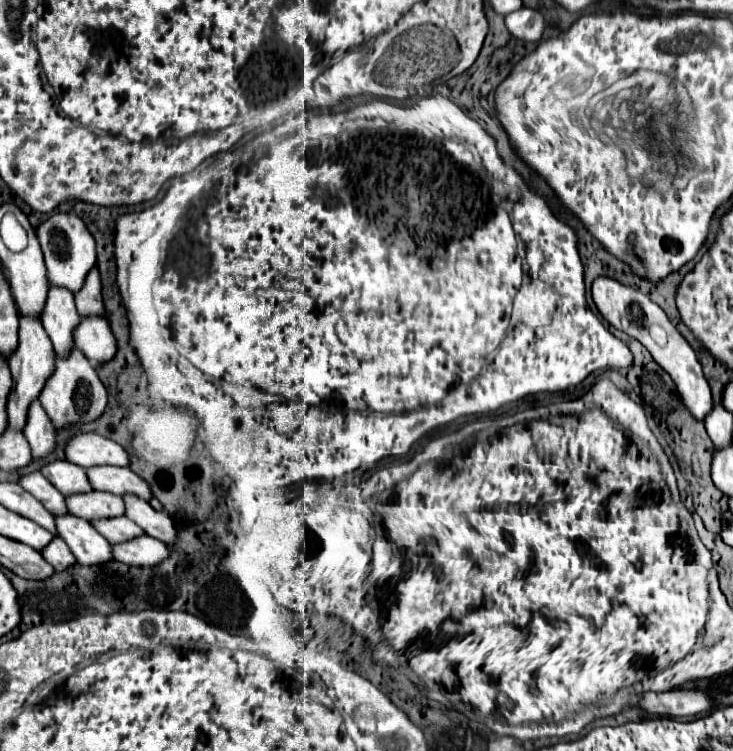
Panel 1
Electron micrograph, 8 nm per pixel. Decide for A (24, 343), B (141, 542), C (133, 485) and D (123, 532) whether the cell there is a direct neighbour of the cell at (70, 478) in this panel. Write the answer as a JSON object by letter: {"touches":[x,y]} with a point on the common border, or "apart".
{"A":"apart","B":"apart","C":{"touches":[87,480]},"D":"apart"}

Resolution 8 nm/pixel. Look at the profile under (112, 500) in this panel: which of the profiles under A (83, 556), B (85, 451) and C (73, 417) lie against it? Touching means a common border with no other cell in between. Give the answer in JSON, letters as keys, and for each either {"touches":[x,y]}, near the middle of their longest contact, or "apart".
{"A":{"touches":[77,515]},"B":"apart","C":"apart"}

